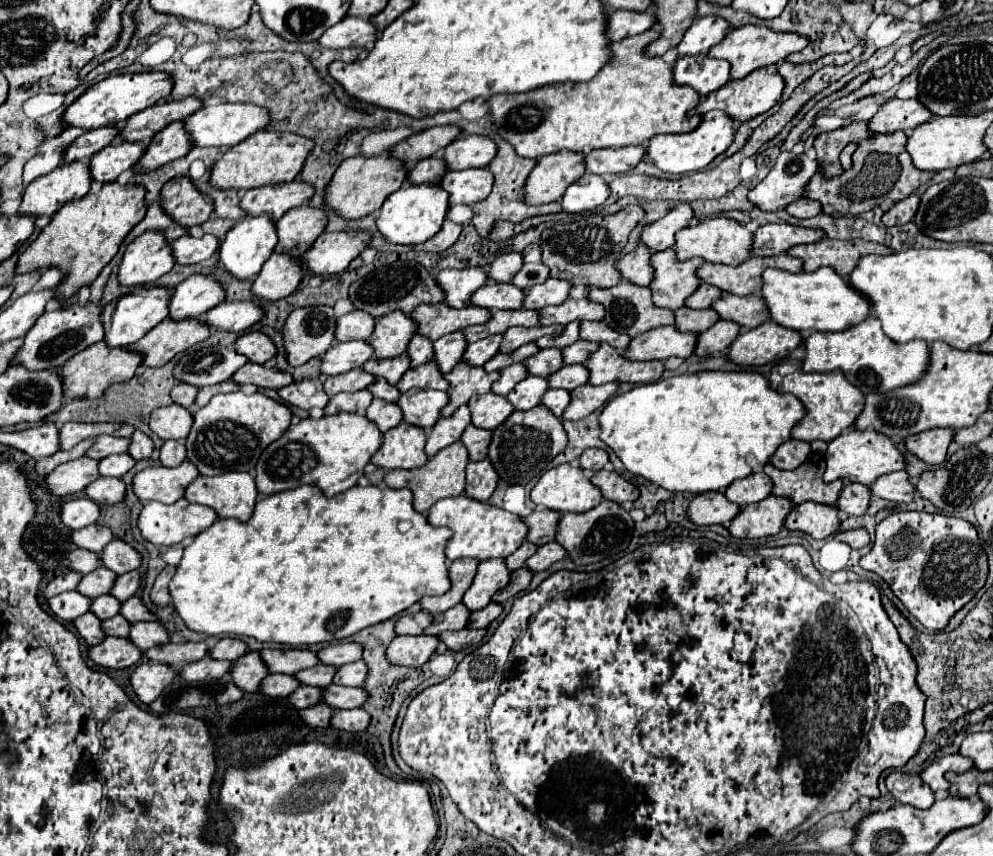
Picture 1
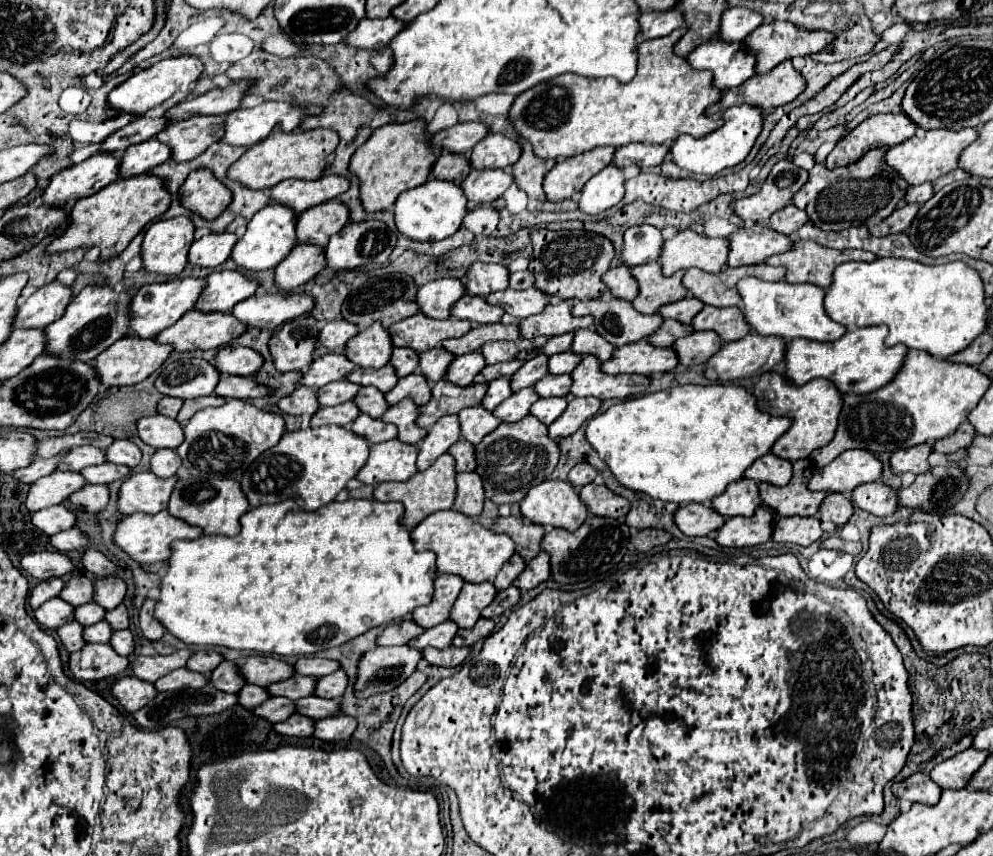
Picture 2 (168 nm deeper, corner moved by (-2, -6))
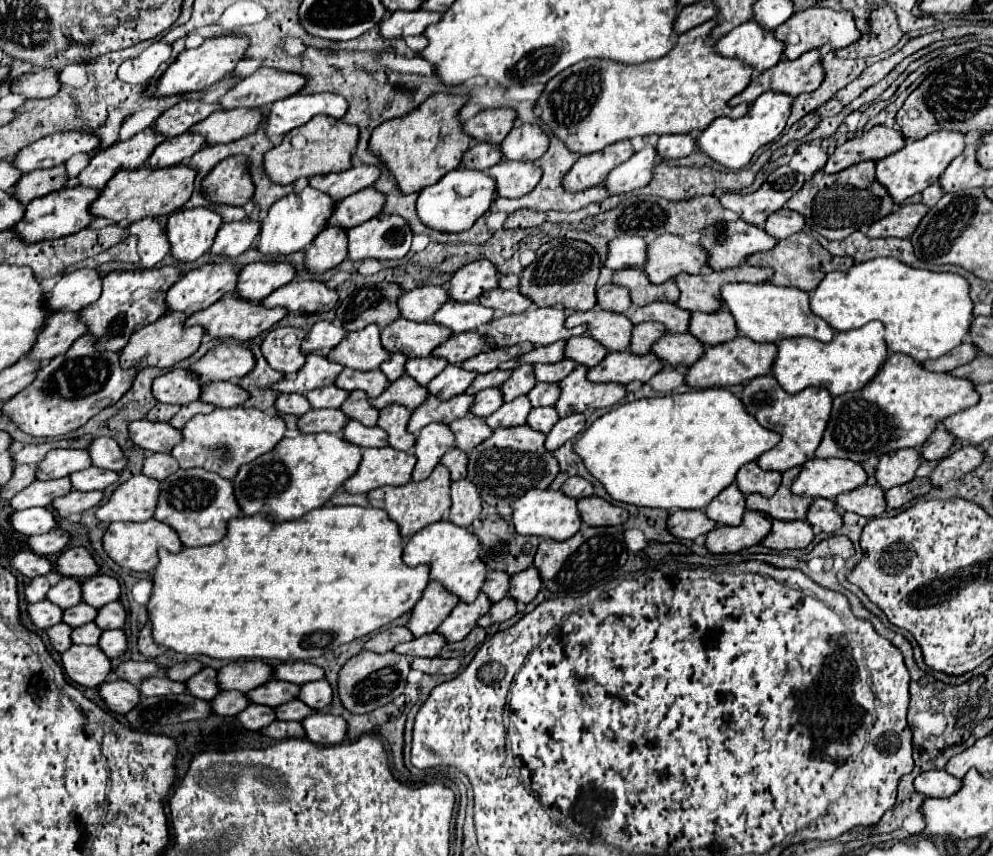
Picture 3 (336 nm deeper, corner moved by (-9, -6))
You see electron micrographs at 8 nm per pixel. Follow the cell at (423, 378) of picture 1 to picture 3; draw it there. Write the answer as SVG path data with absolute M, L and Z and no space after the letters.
M402 375L400 379L396 379L394 383L390 383L386 387L386 391L382 395L378 395L376 399L372 399L372 407L374 409L382 409L386 405L404 405L406 409L416 409L420 403L424 403L424 399L428 397L426 387L418 385L414 379L410 379L408 375Z

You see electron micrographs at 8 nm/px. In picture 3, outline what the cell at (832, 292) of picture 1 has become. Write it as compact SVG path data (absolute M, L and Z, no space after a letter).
M728 283L720 289L724 309L732 313L738 333L758 343L778 343L786 337L812 337L818 341L830 341L834 337L832 327L820 317L812 315L808 293L796 287L778 287L772 283Z

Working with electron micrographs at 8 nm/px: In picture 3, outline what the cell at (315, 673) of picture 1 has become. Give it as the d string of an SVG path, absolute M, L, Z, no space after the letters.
M270 679L268 683L264 683L264 685L248 691L246 697L248 697L248 701L252 701L252 703L256 703L256 705L278 707L278 705L288 703L290 699L294 699L294 697L298 695L298 689L300 689L300 685Z

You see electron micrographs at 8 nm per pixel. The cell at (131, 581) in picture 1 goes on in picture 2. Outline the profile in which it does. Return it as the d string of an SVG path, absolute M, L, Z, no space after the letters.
M101 577L95 581L95 603L107 611L121 605L127 595L127 583L121 577Z

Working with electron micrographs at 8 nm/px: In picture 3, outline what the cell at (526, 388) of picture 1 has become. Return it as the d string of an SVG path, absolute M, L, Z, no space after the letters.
M516 397L510 403L504 403L496 413L486 417L486 423L490 429L500 429L500 427L518 427L526 423L526 417L530 413L530 403L526 397Z

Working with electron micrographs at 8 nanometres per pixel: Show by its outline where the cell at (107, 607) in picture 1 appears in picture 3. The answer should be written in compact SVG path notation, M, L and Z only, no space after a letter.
M78 603L78 605L74 605L72 609L66 609L66 611L64 611L62 621L74 629L74 627L78 627L78 625L90 623L90 621L96 617L96 613L98 613L98 611L96 611L94 607L88 607L88 605L84 605L84 603Z

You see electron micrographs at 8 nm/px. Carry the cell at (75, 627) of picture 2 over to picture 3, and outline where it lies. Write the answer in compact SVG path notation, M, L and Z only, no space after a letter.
M56 623L54 627L50 627L50 629L46 631L52 647L54 647L58 653L64 653L64 651L72 645L72 641L70 641L70 631L72 631L72 627L68 627L66 623Z

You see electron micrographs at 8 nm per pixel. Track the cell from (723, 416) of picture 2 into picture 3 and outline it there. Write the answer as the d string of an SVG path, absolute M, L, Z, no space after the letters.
M696 389L696 391L688 391L688 393L682 393L682 395L666 395L666 397L654 397L654 399L640 399L640 401L630 401L630 403L624 403L616 409L612 409L610 413L598 417L574 443L574 453L584 461L588 473L592 477L596 477L606 493L618 501L618 503L626 503L626 505L636 505L636 507L656 507L656 509L704 509L724 487L728 487L730 483L734 483L734 477L736 477L736 471L744 465L744 463L750 463L750 461L756 461L764 451L770 451L776 443L780 441L780 435L778 433L772 433L764 427L760 427L756 423L756 419L752 415L748 415L740 403L740 399L736 395L732 395L730 391L726 389Z

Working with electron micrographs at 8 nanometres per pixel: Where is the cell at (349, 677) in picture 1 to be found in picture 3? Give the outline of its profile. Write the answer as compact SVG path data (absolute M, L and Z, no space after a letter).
M324 679L312 681L312 683L304 683L300 687L298 699L302 703L306 703L314 711L322 711L330 703L330 699L332 699L332 689L330 689L330 685Z

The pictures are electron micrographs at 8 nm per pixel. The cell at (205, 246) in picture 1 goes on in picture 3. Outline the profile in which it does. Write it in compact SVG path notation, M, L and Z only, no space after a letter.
M232 221L232 223L224 223L214 239L212 245L212 253L222 255L222 257L236 257L240 253L244 253L248 247L252 247L256 235L260 233L260 223L258 221Z

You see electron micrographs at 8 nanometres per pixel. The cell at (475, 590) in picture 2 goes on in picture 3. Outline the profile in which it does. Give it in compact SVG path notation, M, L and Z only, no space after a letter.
M480 593L472 603L458 603L436 629L436 633L442 635L446 643L462 641L476 627L476 621L490 609L490 605L492 603L488 603L488 597L484 593Z

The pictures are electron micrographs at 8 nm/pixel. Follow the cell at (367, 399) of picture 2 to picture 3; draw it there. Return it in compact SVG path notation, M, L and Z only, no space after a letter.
M354 391L348 395L346 403L340 405L340 409L350 417L360 421L362 425L376 425L378 419L378 411L374 407L370 407L370 399L366 397L366 393L362 391Z

